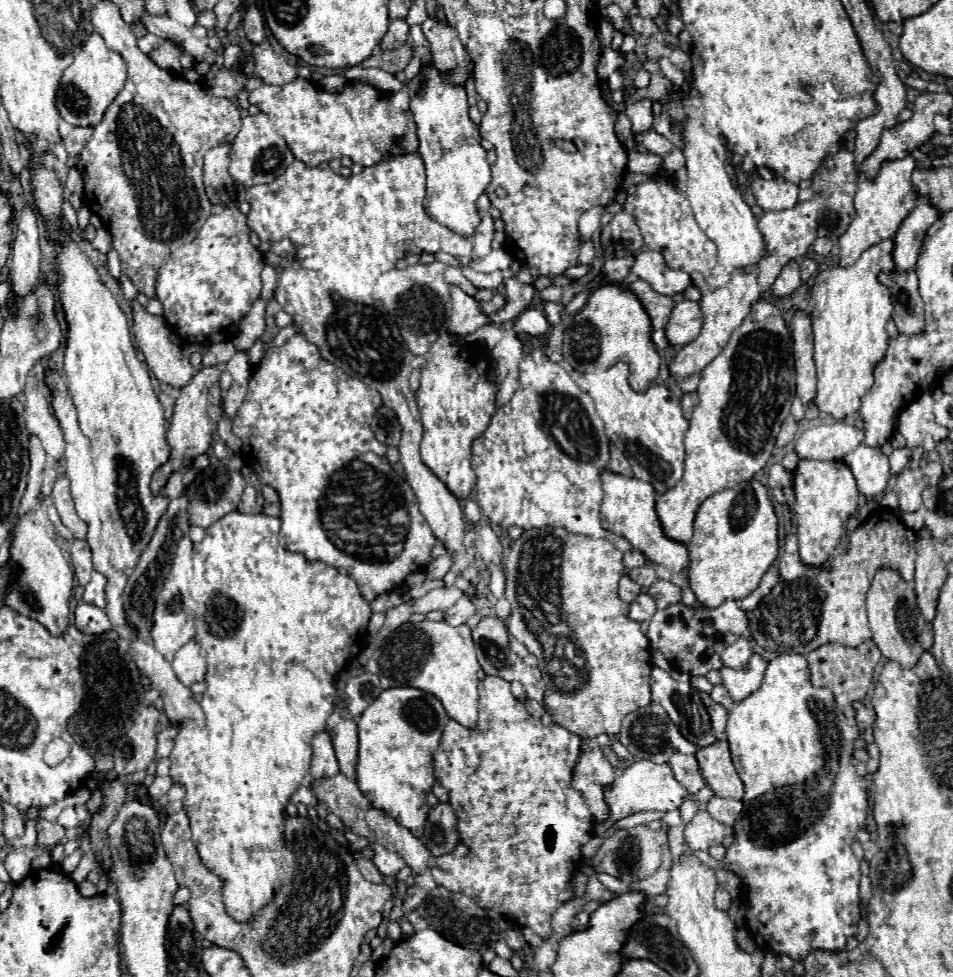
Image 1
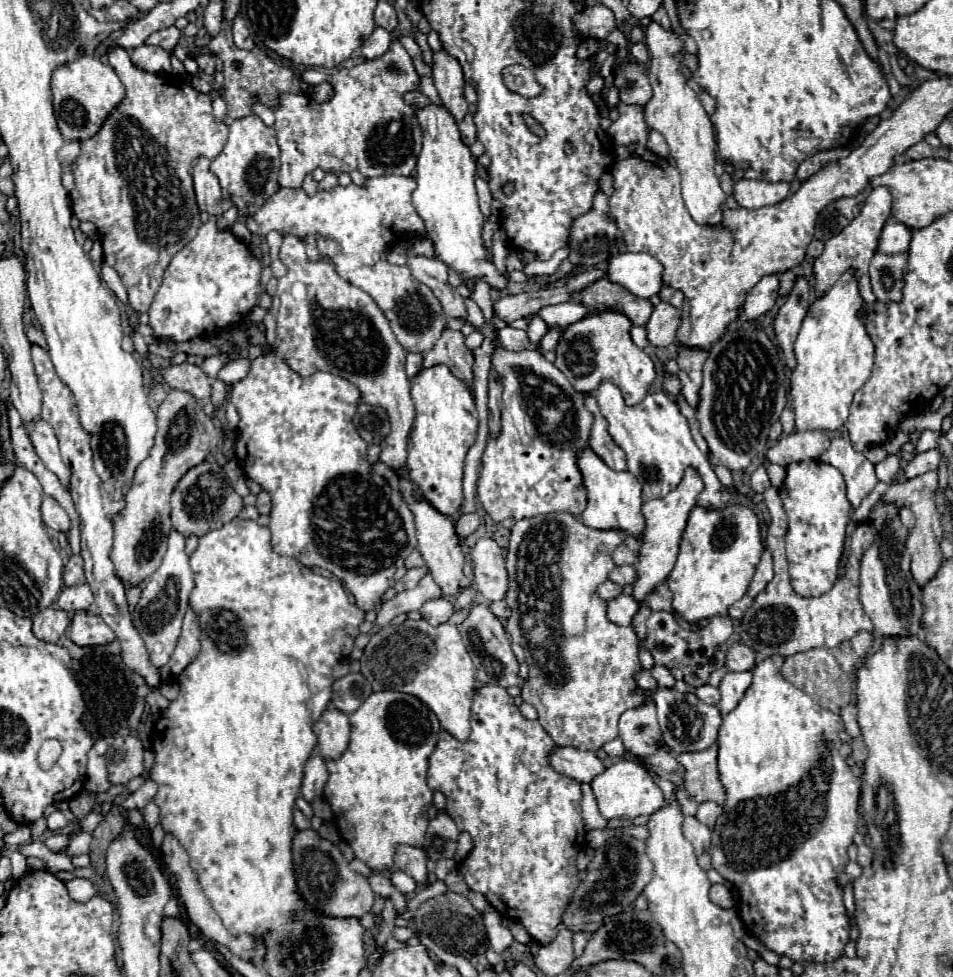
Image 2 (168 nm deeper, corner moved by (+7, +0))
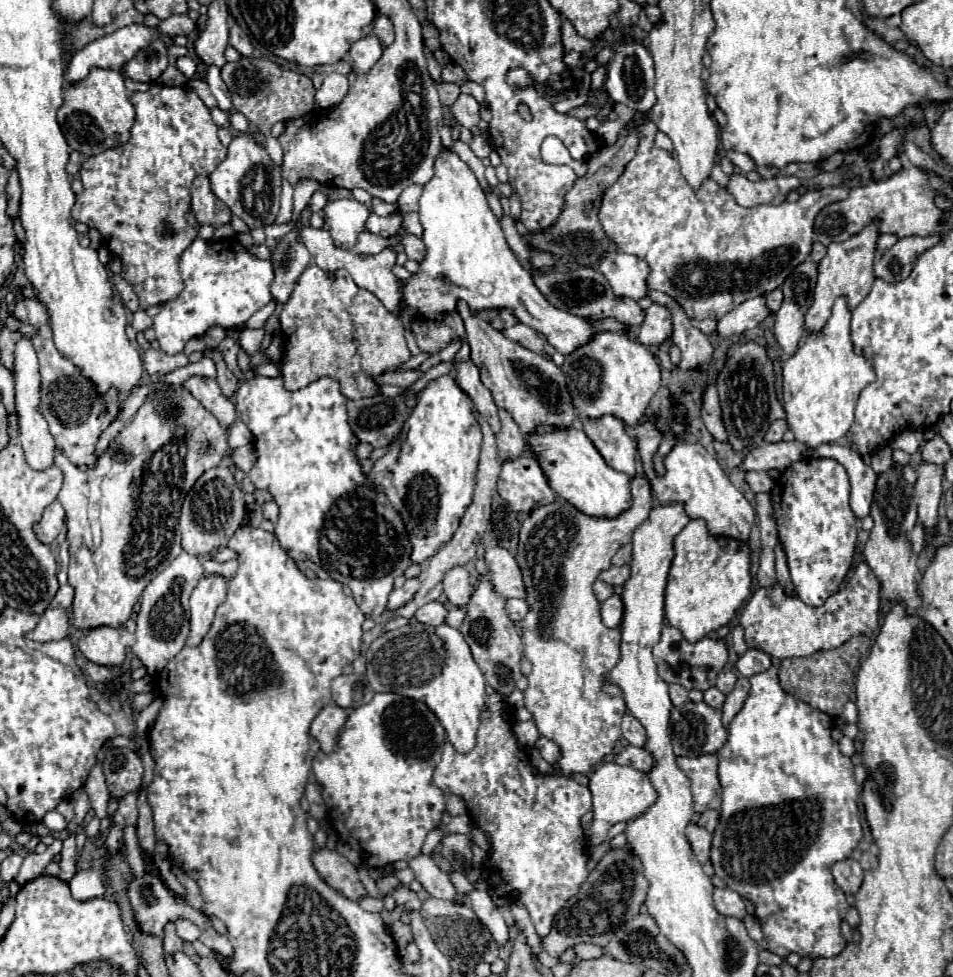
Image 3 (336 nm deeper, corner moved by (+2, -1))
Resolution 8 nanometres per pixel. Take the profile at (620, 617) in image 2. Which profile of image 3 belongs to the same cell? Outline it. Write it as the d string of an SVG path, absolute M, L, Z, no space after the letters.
M612 595L610 599L600 603L600 617L606 627L616 629L622 621L622 613L624 613L624 605L622 605L620 595Z

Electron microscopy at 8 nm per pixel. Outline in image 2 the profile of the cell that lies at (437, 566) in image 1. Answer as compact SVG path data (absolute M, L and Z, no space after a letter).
M427 566L407 570L407 574L405 574L397 584L395 584L395 590L397 590L397 592L401 592L401 590L409 590L409 588L417 586L417 582L419 582L427 572L429 572L429 568L427 568Z

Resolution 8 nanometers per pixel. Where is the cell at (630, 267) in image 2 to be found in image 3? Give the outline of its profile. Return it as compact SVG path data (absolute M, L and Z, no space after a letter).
M610 251L598 263L598 271L608 279L614 295L618 295L618 297L640 299L648 291L646 277L648 277L650 269L636 255Z

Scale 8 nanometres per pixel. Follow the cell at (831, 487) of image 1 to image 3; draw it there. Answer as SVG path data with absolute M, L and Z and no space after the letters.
M806 457L780 475L770 495L778 539L788 559L796 595L806 605L820 607L838 591L856 549L856 517L848 505L848 473L836 459Z

